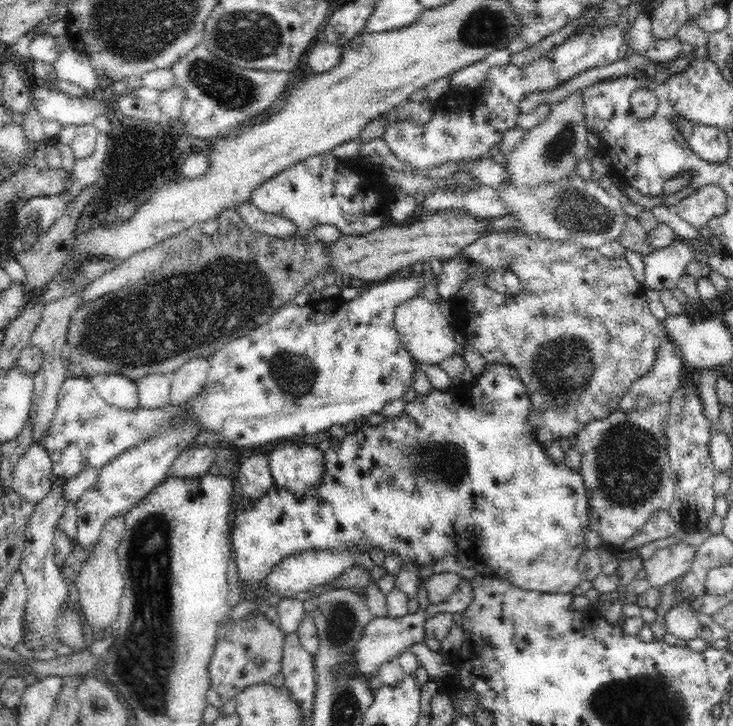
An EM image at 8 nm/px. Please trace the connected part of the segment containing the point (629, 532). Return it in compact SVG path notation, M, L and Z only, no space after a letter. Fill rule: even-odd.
M668 337L663 338L657 360L652 371L640 376L622 397L620 406L608 418L590 421L577 435L577 448L582 455L581 471L584 485L588 489L590 510L589 528L595 530L603 540L603 546L619 551L631 536L638 532L654 512L669 510L675 498L675 481L667 453L667 438L664 434L668 416L669 398L676 390L682 372L682 360L677 354L677 346Z

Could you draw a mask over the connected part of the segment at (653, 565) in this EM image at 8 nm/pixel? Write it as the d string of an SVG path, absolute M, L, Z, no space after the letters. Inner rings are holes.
M681 542L657 550L652 558L643 561L645 578L652 587L662 588L677 577L684 576L692 566L697 549Z

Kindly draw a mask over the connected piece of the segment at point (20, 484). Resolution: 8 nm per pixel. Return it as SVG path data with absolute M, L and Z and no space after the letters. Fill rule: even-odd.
M32 444L14 466L9 492L36 506L47 495L52 480L47 450Z

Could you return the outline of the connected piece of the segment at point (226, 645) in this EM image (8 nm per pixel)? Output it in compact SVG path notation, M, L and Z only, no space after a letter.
M261 615L236 621L231 630L217 640L208 672L210 686L220 695L222 703L236 698L249 685L269 682L281 672L284 639L285 634L280 625L274 625Z

